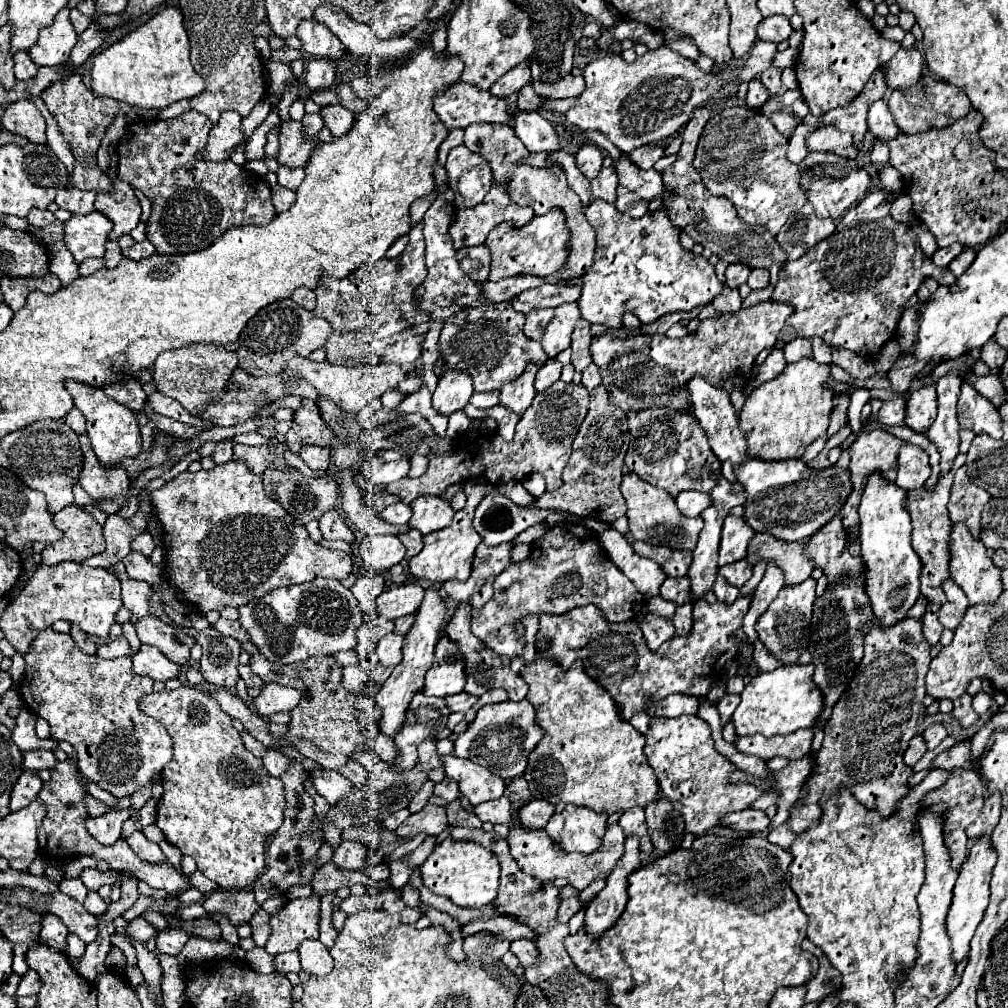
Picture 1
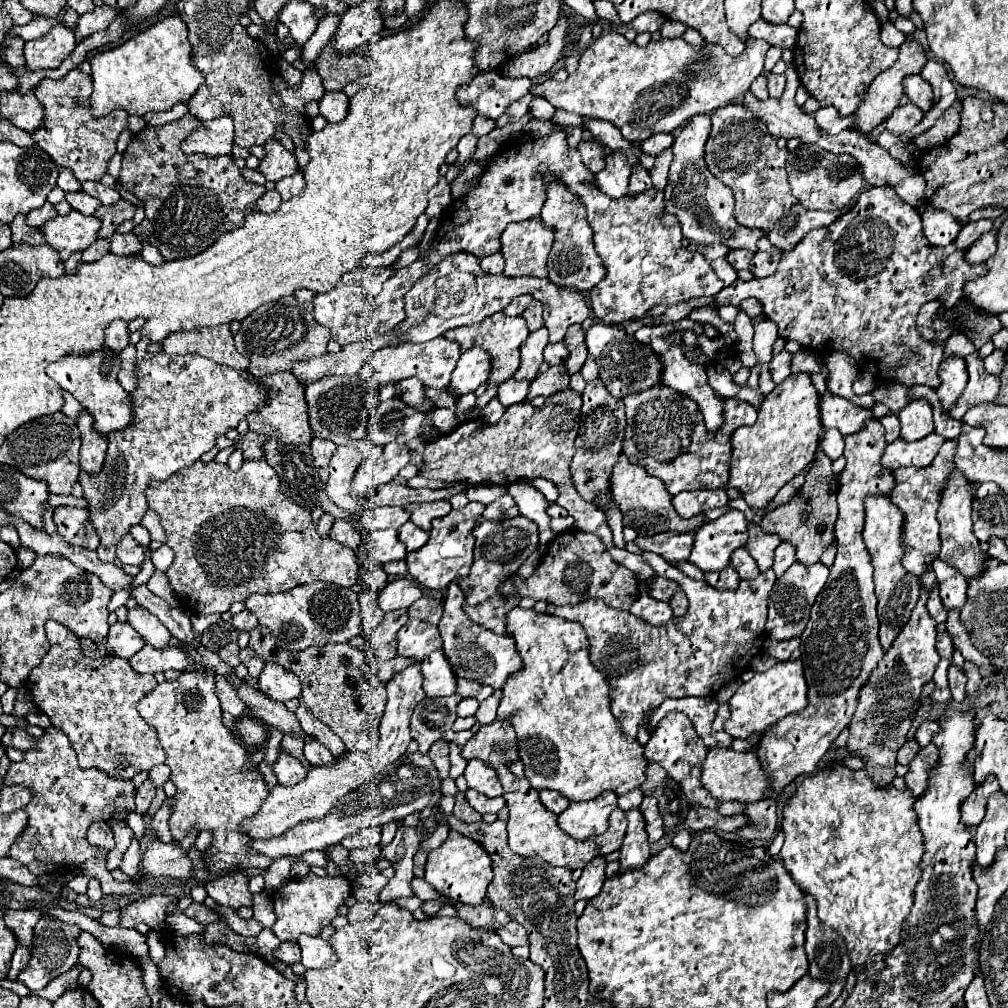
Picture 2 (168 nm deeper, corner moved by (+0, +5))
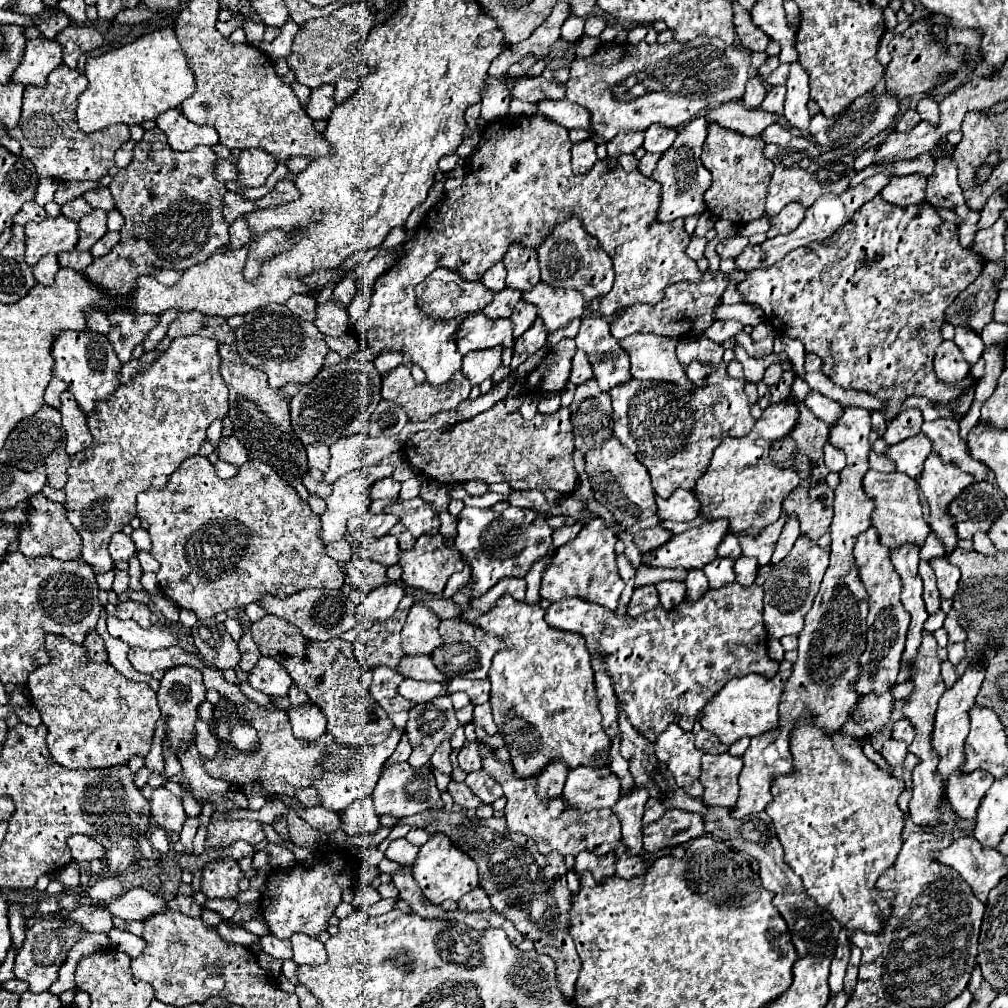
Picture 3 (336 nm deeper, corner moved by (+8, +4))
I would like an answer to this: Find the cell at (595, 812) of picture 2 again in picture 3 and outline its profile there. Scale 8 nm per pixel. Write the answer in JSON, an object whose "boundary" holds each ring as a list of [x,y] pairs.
{"boundary":[[[579,766],[577,770],[569,770],[563,798],[581,812],[611,808],[621,798],[619,778],[609,768]]]}

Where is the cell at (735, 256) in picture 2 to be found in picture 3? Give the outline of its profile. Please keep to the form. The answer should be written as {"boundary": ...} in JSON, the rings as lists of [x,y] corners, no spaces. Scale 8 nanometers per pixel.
{"boundary":[[[731,236],[725,240],[719,240],[717,244],[717,254],[721,258],[735,258],[745,246],[749,244],[749,240],[745,236]]]}

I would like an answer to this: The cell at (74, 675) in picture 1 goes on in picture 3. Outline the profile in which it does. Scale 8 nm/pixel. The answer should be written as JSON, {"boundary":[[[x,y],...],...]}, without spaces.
{"boundary":[[[45,636],[45,648],[51,658],[47,666],[37,668],[29,674],[27,688],[31,702],[41,712],[43,724],[47,726],[47,748],[53,760],[65,768],[111,768],[117,764],[127,764],[131,756],[147,756],[151,750],[151,738],[155,732],[155,722],[161,716],[157,706],[157,696],[147,682],[131,682],[119,674],[109,662],[95,664],[89,662],[83,646],[73,644],[65,636]]]}

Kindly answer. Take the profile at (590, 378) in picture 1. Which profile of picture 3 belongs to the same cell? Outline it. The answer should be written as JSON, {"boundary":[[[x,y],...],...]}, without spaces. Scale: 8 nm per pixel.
{"boundary":[[[577,350],[575,356],[573,356],[573,362],[571,362],[569,382],[571,384],[581,384],[581,382],[585,382],[589,378],[593,378],[593,368],[589,366],[589,360],[585,358],[585,352]]]}

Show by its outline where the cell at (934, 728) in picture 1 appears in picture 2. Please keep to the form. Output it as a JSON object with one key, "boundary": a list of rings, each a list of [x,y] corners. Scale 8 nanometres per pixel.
{"boundary":[[[925,721],[925,723],[921,723],[921,727],[919,727],[917,733],[915,733],[917,743],[919,743],[921,747],[927,747],[927,745],[933,741],[937,729],[939,729],[939,723],[937,723],[937,721]]]}

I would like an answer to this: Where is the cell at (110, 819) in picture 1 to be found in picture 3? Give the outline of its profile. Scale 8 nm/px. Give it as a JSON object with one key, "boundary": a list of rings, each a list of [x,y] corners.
{"boundary":[[[73,834],[67,838],[67,846],[71,850],[71,856],[75,860],[95,860],[95,858],[103,858],[105,850],[101,844],[97,844],[93,838],[85,836],[85,834]]]}

